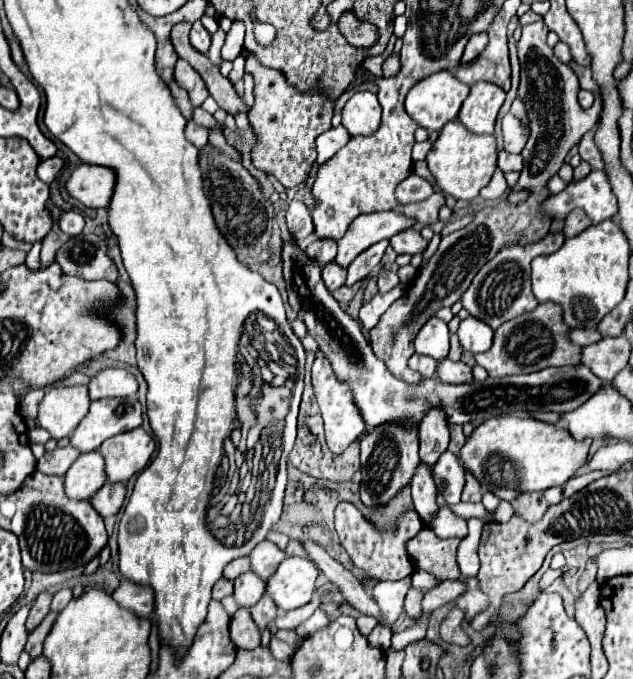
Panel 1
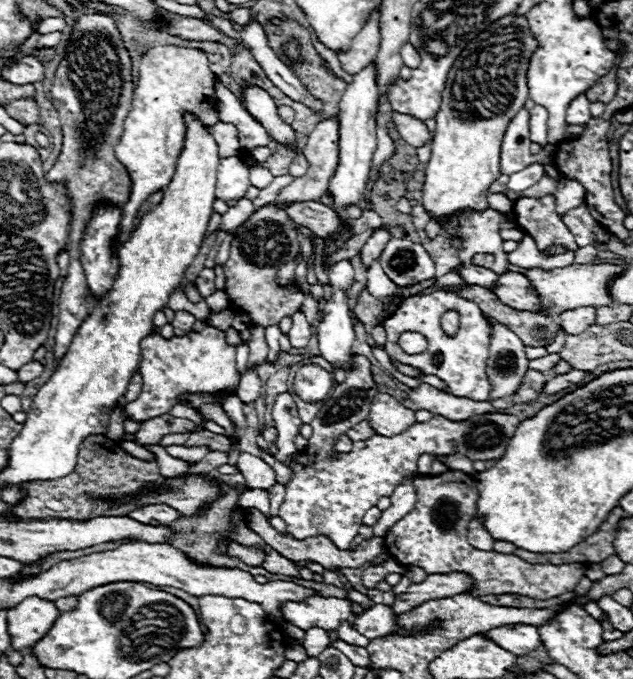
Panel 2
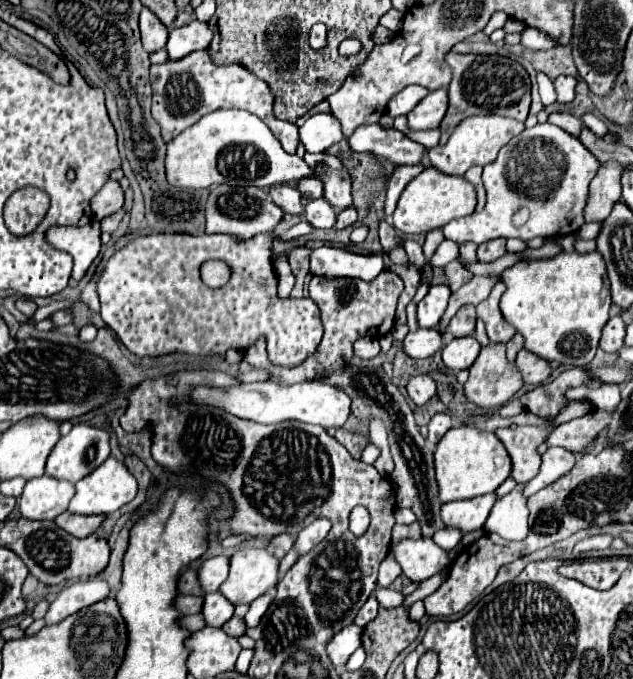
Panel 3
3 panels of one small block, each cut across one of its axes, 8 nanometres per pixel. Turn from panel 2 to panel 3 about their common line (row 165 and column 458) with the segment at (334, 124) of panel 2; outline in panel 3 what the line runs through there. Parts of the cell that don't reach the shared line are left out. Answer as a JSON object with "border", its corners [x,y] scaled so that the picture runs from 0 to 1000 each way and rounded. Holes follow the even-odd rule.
{"border":[[[746,448],[730,451],[717,465],[714,474],[708,477],[708,498],[727,498],[727,495],[742,495],[752,480],[752,454]]]}

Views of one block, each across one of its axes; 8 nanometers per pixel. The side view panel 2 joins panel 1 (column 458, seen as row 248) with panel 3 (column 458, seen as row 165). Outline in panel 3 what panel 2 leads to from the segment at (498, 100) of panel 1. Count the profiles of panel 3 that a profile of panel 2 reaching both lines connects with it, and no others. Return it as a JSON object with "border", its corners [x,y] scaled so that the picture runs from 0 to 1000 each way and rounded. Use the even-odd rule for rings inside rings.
{"border":[[[793,171],[733,174],[733,180],[727,180],[714,194],[714,200],[708,203],[705,215],[689,215],[676,221],[676,233],[679,233],[679,242],[695,253],[714,256],[714,259],[733,259],[733,253],[746,244],[768,244],[780,239],[787,230],[787,221],[825,191],[828,191],[828,183],[809,174],[793,174]]]}

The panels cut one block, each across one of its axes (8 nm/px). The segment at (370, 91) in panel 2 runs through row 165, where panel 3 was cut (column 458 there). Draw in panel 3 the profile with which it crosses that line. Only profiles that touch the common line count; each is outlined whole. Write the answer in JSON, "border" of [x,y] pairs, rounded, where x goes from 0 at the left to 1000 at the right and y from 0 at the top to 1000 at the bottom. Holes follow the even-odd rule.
{"border":[[[733,495],[733,498],[720,498],[711,501],[701,513],[698,513],[698,530],[711,545],[736,545],[749,536],[752,524],[758,518],[758,507],[749,495]]]}

